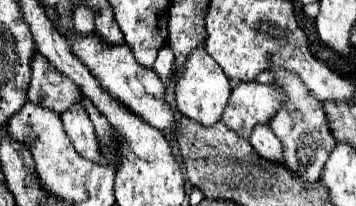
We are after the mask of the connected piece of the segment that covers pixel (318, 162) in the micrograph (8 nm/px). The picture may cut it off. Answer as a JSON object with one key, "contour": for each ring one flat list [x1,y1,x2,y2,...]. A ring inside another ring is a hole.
{"contour":[[271,68,271,72,275,76,275,84,281,86,283,92,287,94,287,104,277,112,277,116,269,124,275,136,283,144,281,164,289,172,293,172,295,178,305,180,305,184,313,184,315,180,319,180,321,170,327,162,327,156,335,148,337,142,333,140,329,132,321,102,305,88,305,84,301,84,301,80,297,80,297,76,293,76,291,72,281,72,281,68]]}

